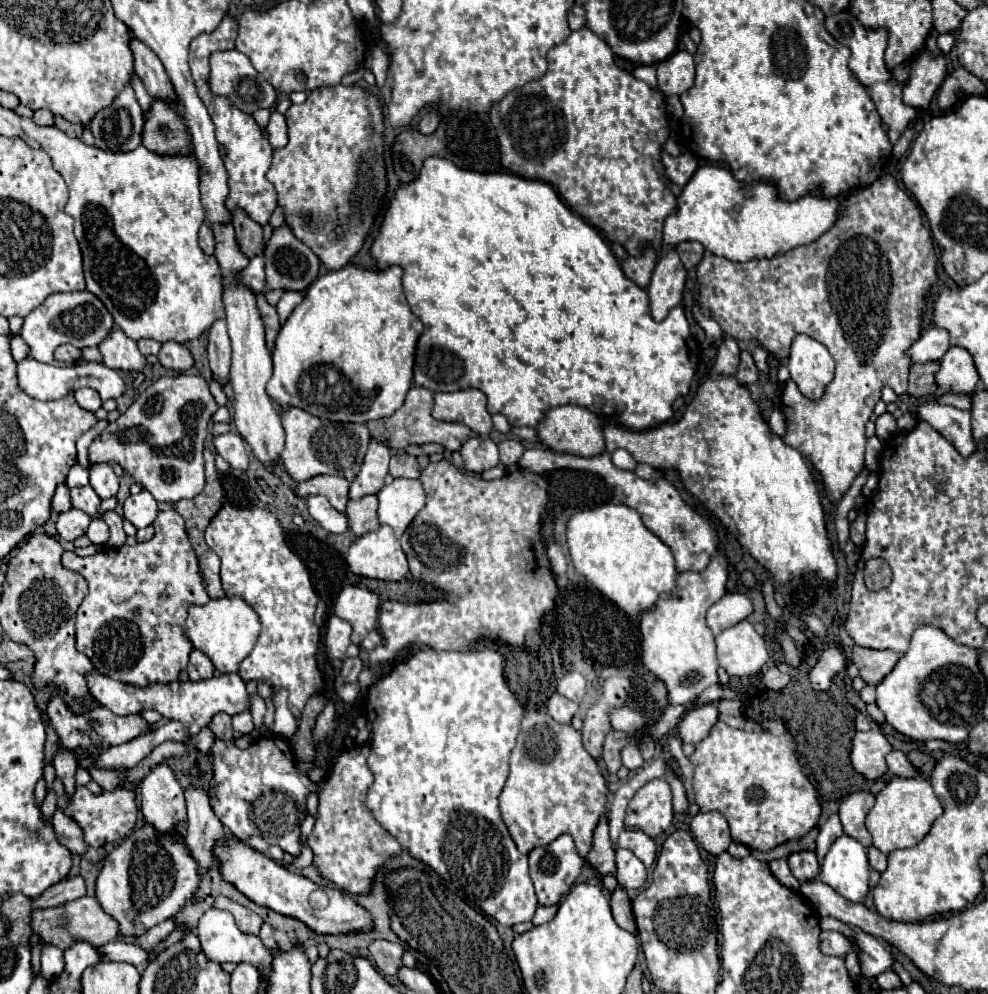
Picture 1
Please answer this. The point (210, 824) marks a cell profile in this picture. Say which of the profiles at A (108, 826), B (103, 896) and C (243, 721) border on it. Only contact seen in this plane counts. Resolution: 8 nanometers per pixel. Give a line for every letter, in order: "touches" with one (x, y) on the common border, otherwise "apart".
A: apart
B: touches (192, 855)
C: apart

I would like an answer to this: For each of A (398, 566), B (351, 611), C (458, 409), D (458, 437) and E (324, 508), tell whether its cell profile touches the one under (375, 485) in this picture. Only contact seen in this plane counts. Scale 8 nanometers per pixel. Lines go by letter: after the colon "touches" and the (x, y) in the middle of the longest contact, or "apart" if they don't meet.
A: apart
B: apart
C: apart
D: touches (381, 442)
E: apart

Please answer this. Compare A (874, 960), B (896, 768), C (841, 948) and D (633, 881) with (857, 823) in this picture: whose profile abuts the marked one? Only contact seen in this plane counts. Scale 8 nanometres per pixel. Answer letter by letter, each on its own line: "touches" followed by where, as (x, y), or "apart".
A: apart
B: apart
C: apart
D: apart

